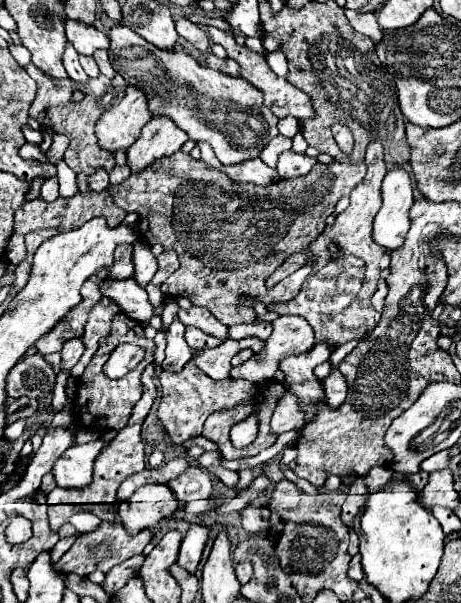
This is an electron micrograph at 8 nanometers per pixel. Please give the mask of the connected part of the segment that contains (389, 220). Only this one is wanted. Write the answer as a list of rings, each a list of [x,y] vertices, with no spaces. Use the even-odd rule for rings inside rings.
[[[392,167],[382,181],[382,207],[376,213],[372,227],[374,243],[388,251],[398,249],[404,243],[410,227],[408,211],[412,203],[410,175],[400,167]]]

